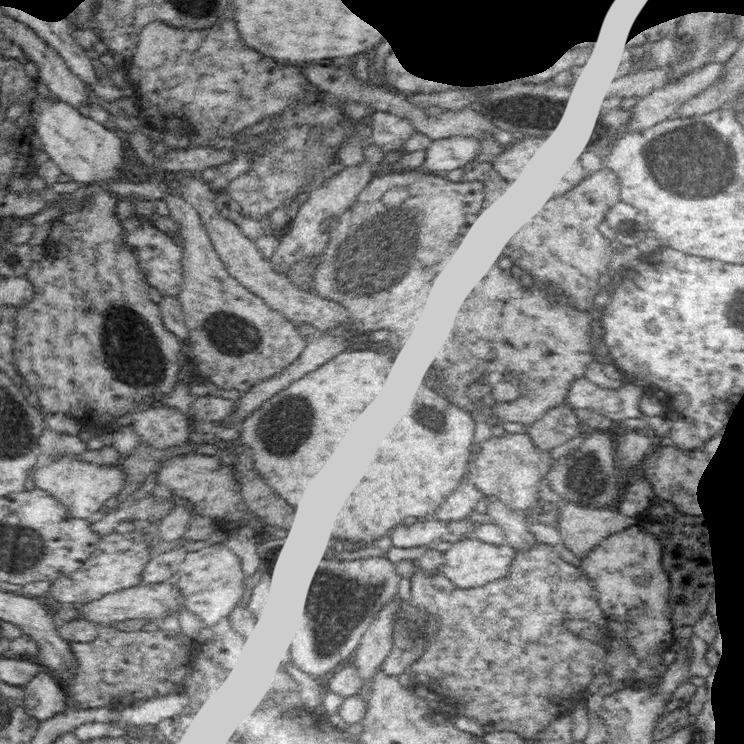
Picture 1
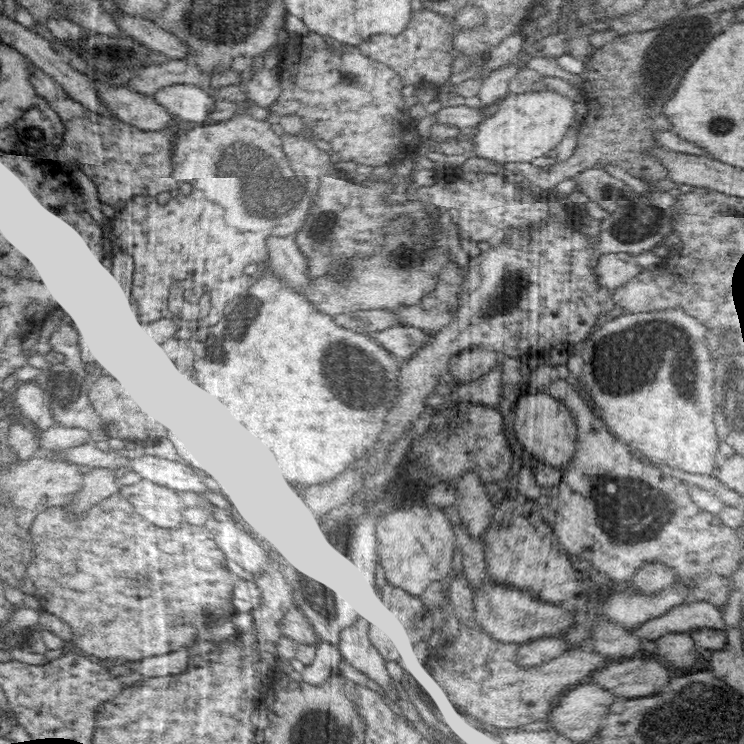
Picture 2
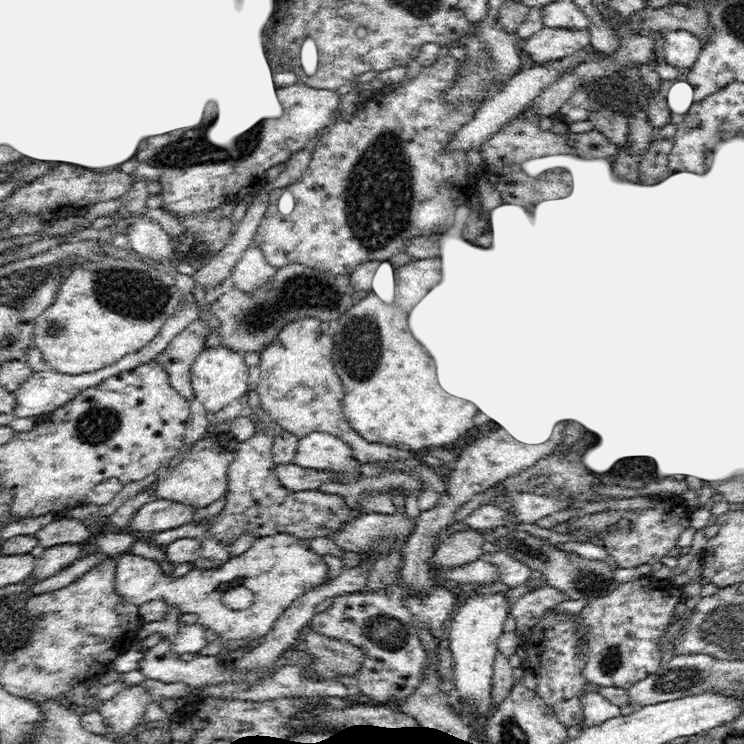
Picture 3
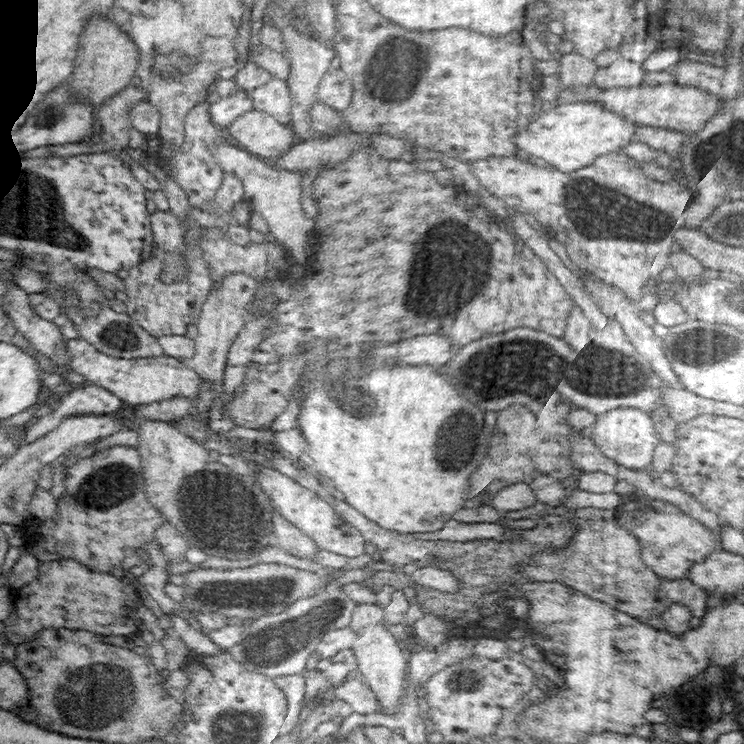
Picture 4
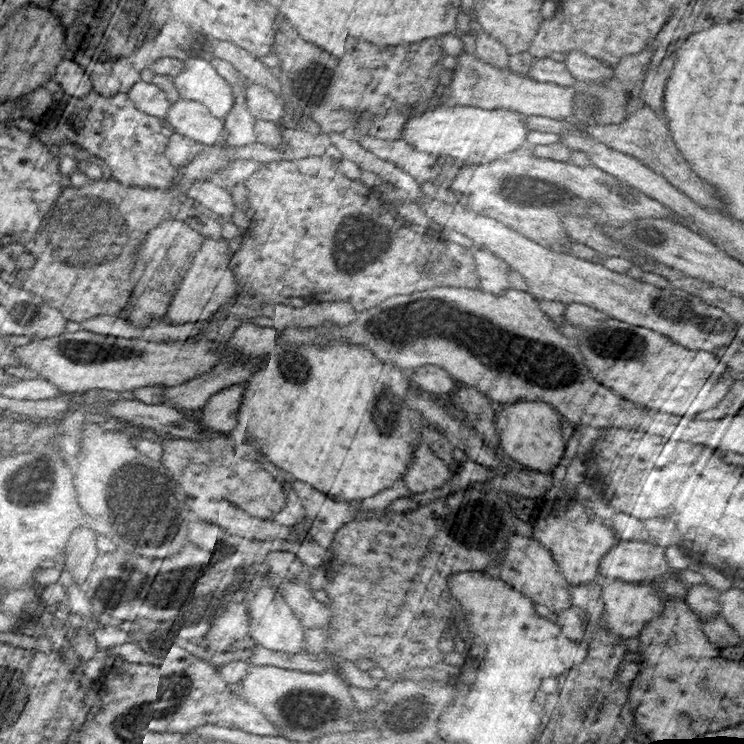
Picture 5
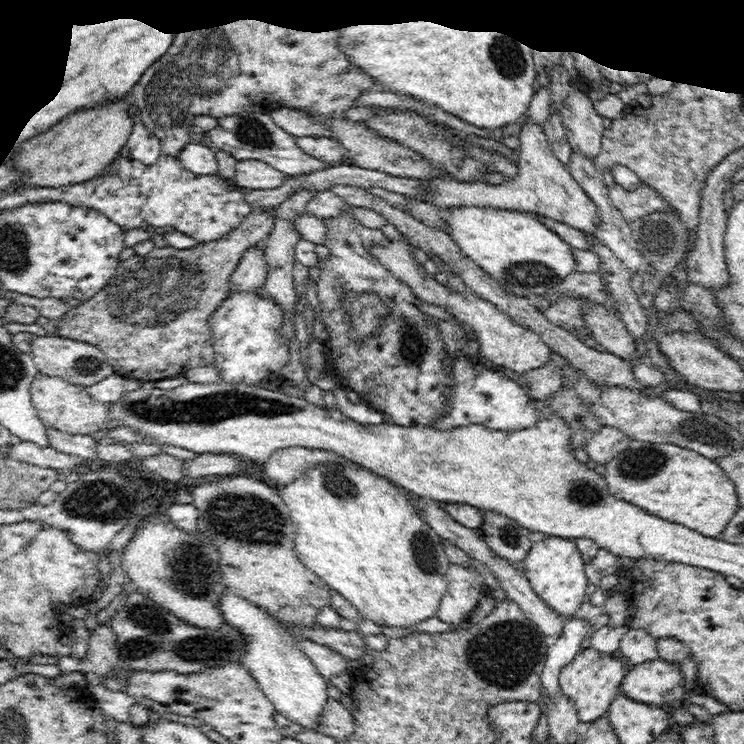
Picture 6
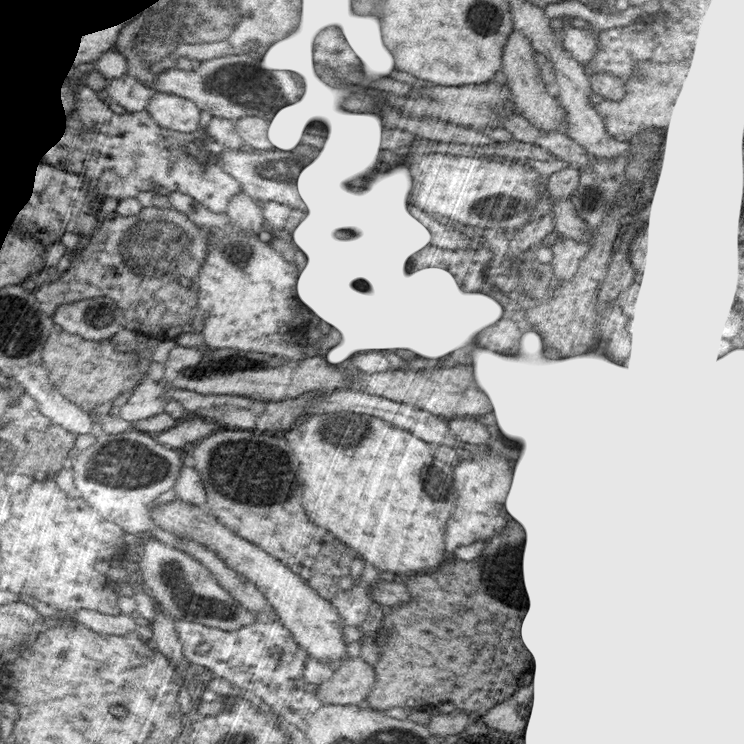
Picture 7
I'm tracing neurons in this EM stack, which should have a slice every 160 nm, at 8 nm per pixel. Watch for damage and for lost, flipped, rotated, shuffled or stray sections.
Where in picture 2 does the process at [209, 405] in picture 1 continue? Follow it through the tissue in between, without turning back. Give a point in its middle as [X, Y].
[401, 340]

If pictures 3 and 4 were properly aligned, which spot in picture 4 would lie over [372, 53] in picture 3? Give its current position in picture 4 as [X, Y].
[452, 131]

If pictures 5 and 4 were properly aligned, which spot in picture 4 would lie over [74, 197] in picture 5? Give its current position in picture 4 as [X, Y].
[152, 223]

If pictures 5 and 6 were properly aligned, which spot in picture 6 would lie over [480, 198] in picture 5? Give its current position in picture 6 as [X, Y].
[543, 322]

